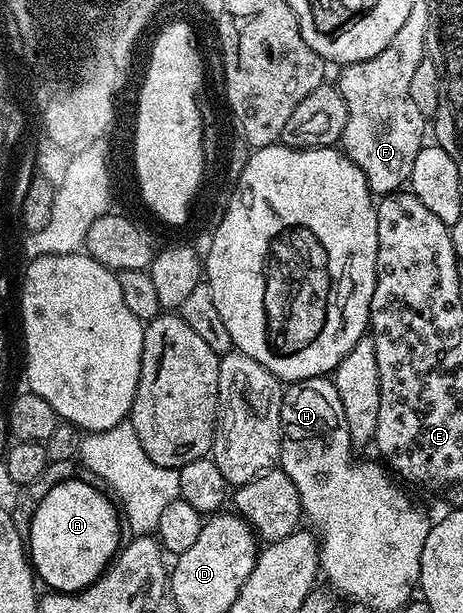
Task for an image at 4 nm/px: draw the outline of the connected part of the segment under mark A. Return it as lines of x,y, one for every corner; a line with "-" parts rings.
80,476
68,478
62,484
50,488
50,492
46,492
42,504
38,504
34,512
30,532
26,536
26,550
30,555
30,565
35,577
43,585
45,582
48,585
45,587
52,592
75,594
77,590
85,590
108,569
122,546
122,541
120,542
122,518
113,499
99,485
91,486
90,483
83,482
82,478

